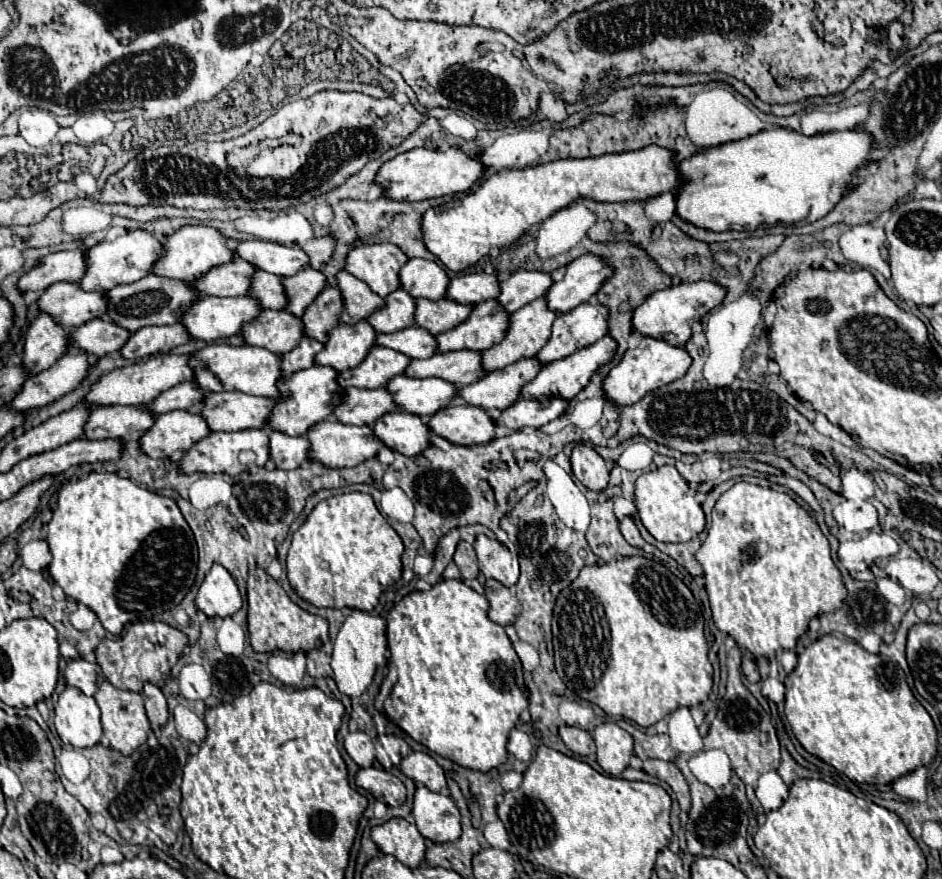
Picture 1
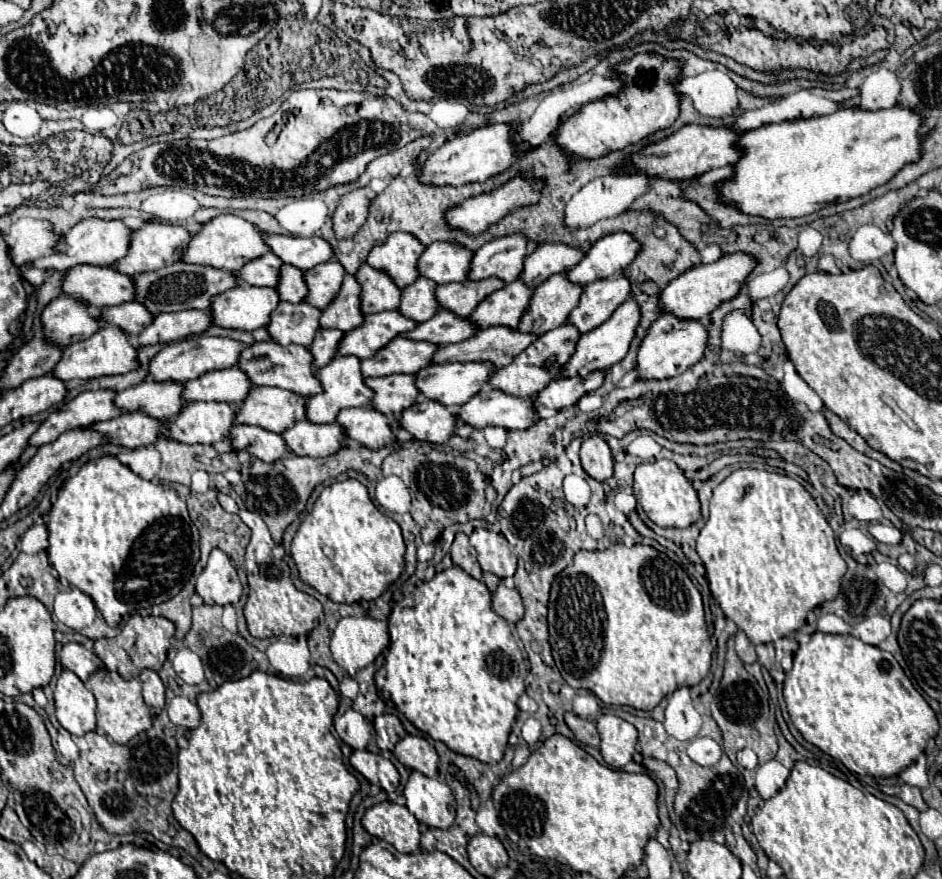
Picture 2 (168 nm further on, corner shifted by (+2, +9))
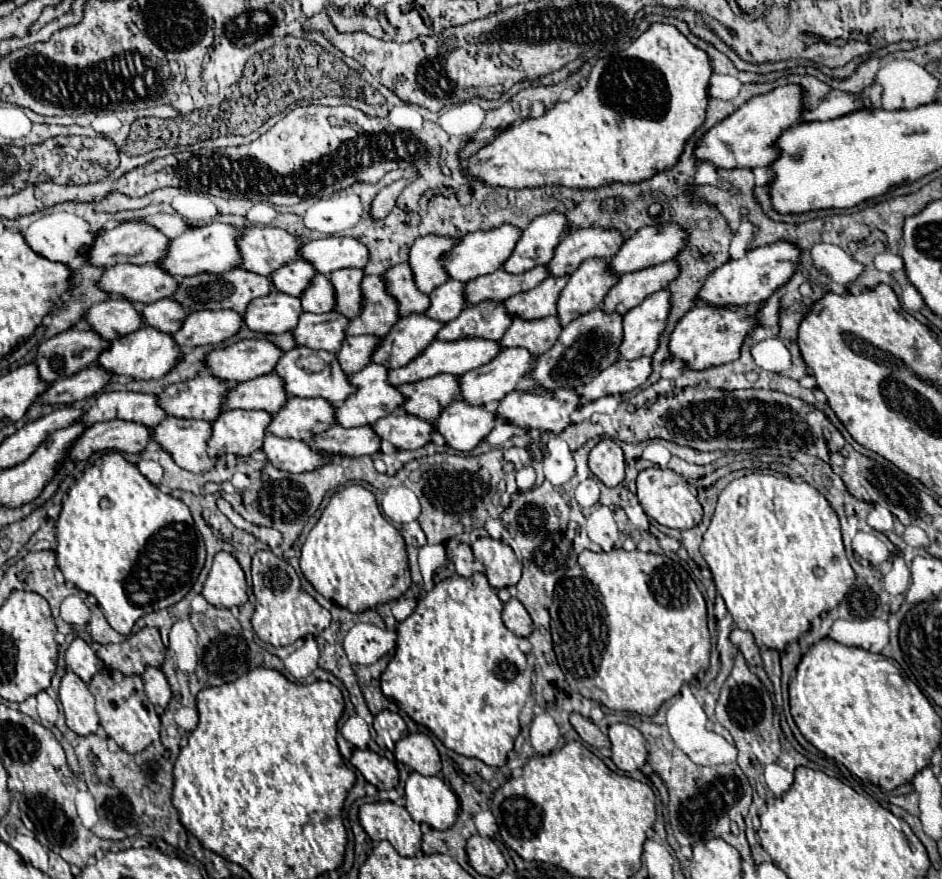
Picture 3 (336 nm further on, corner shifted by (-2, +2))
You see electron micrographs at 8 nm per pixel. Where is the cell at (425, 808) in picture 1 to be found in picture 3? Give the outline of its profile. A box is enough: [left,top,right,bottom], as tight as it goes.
[405,772,459,830]

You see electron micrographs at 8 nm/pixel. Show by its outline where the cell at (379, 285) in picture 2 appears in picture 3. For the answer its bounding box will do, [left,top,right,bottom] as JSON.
[385,262,429,316]

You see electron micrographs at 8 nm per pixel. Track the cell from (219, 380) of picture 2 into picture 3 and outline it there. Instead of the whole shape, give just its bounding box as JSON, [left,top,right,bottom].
[225,374,289,414]

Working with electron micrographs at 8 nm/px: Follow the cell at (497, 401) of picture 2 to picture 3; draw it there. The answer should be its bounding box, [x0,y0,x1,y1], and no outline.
[497,388,581,432]

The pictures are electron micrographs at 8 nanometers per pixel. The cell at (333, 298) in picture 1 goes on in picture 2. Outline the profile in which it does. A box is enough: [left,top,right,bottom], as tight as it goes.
[319,275,363,331]

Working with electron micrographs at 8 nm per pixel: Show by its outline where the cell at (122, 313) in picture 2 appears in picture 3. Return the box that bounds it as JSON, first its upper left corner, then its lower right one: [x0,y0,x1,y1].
[143,298,189,334]

